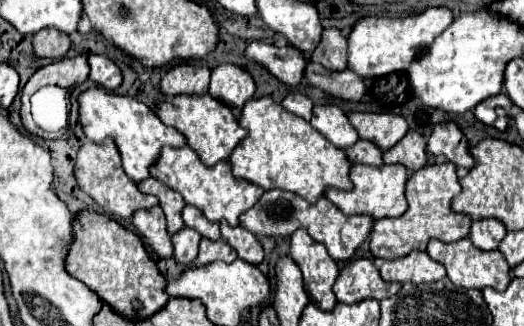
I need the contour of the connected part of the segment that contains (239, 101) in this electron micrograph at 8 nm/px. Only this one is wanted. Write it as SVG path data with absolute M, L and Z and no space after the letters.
M220 64L212 70L208 94L228 106L242 108L254 94L254 80L240 66Z

